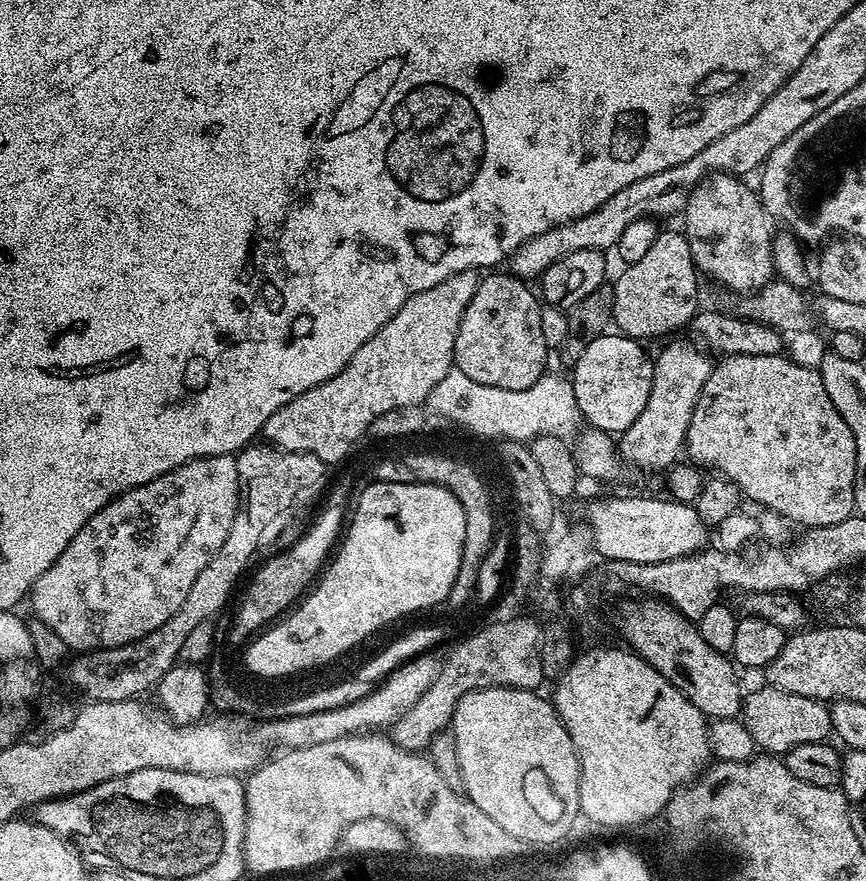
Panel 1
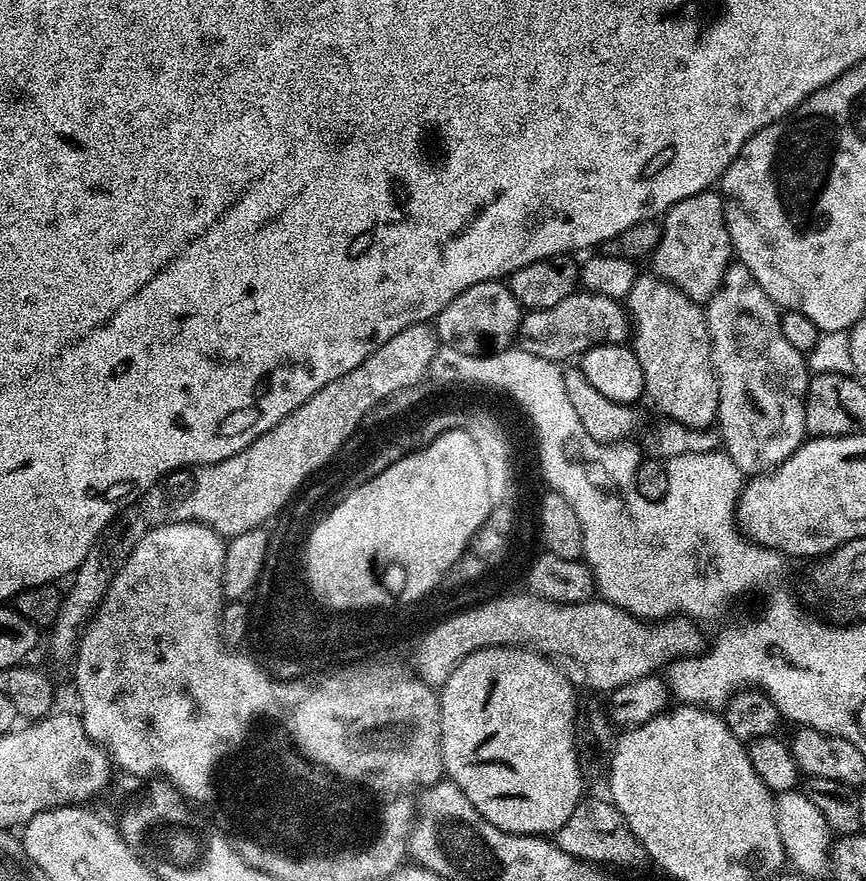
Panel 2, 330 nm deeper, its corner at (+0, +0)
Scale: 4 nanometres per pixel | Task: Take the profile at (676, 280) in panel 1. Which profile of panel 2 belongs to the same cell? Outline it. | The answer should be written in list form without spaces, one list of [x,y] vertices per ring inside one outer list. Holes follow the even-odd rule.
[[[709,190],[682,198],[682,202],[664,213],[660,241],[650,256],[651,271],[682,290],[686,298],[704,306],[718,290],[733,256],[732,239],[724,217],[724,198],[719,191]]]

